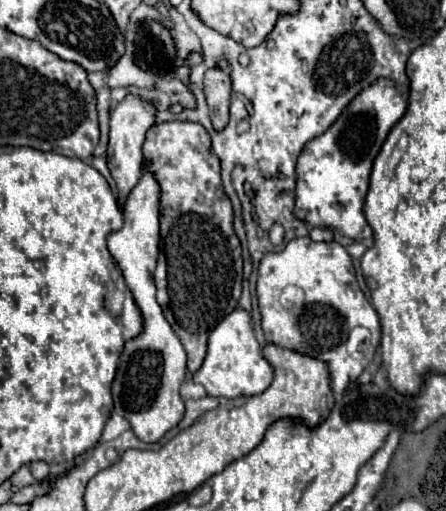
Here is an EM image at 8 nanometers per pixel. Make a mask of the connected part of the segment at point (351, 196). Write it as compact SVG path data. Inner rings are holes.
M376 82L362 90L340 118L318 138L310 140L296 164L296 206L298 220L310 226L324 226L342 232L352 240L364 240L372 234L364 218L364 198L368 192L370 170L388 132L402 118L406 100L390 82Z

